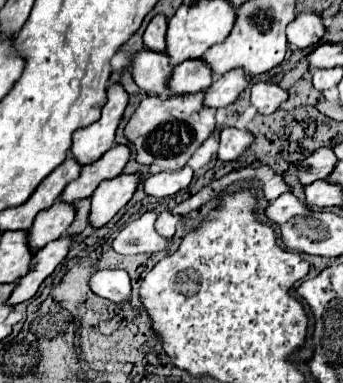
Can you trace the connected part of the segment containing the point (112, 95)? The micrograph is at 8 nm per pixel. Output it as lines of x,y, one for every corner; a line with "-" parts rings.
112,84
108,88
108,100
102,106
102,116
98,122
90,124
84,130
76,130
72,138
72,156
78,164
86,166
102,158
106,150
114,146
114,132
126,108
128,94
120,84

